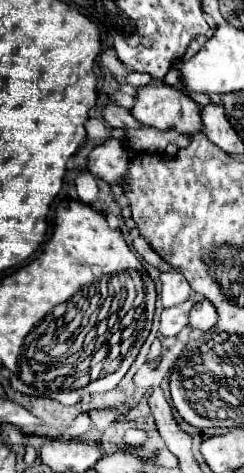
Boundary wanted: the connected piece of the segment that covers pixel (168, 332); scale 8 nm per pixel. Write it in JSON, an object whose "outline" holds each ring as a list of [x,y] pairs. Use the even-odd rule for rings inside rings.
{"outline":[[[187,300],[183,304],[177,304],[177,306],[171,306],[171,308],[165,308],[161,312],[161,318],[159,318],[159,332],[163,336],[177,336],[181,328],[187,326],[187,318],[189,318],[189,310],[193,308],[193,300]]]}

